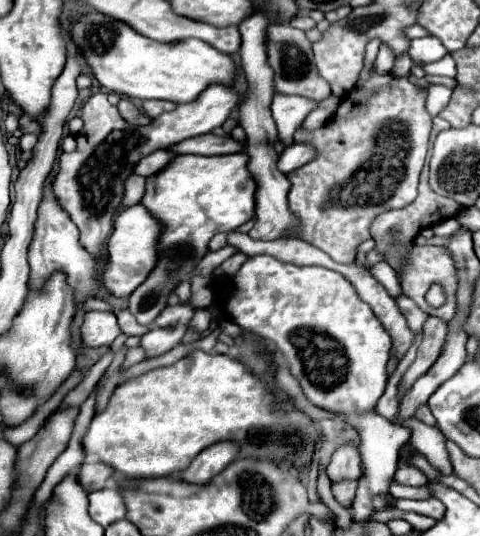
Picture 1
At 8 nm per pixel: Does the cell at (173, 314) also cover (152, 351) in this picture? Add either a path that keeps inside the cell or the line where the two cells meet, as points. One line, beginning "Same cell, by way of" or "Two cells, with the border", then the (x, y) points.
Two cells, with the border (153, 325), (165, 328), (182, 323), (186, 326)

